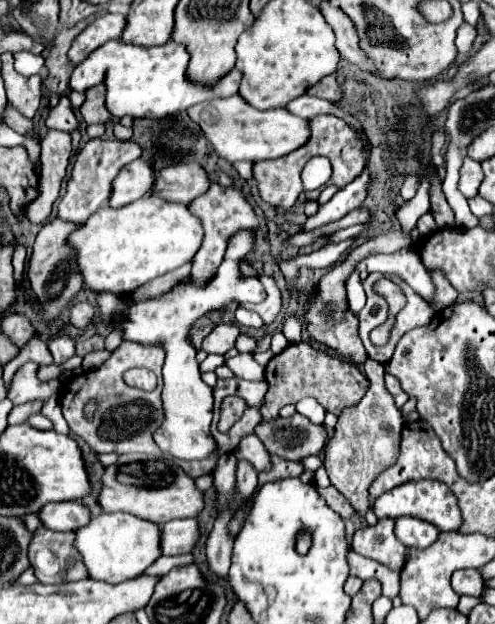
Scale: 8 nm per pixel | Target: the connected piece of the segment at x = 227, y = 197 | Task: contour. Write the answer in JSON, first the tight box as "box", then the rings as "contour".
{"box":[190,181,258,285],"contour":[[[212,181],[210,189],[200,195],[198,199],[194,199],[190,205],[190,211],[194,215],[198,215],[202,219],[202,225],[204,225],[204,241],[202,241],[202,247],[200,251],[194,255],[194,267],[192,267],[192,275],[190,275],[190,281],[198,283],[198,285],[204,285],[218,269],[218,265],[222,263],[224,259],[224,253],[226,253],[226,247],[228,247],[228,239],[242,231],[242,229],[252,229],[258,225],[258,217],[254,215],[252,207],[248,205],[248,201],[244,199],[244,195],[240,191],[236,191],[234,187],[220,187],[216,181]]]}

